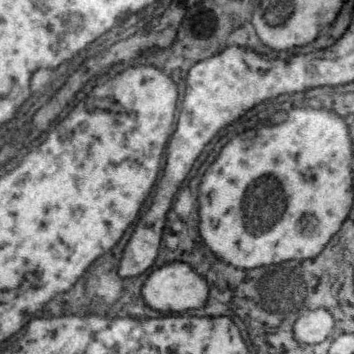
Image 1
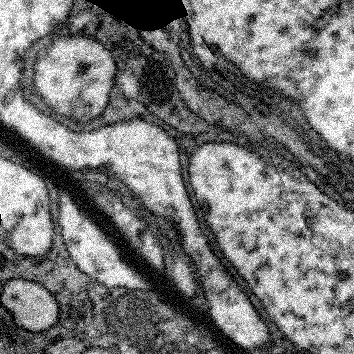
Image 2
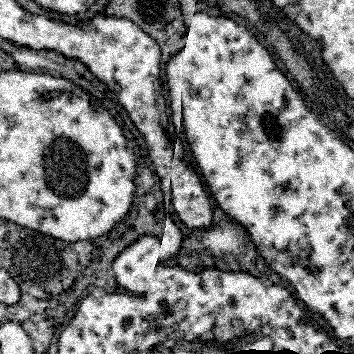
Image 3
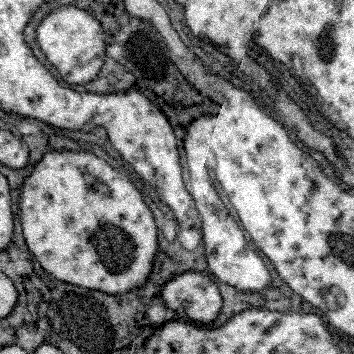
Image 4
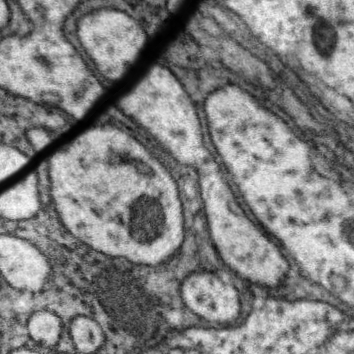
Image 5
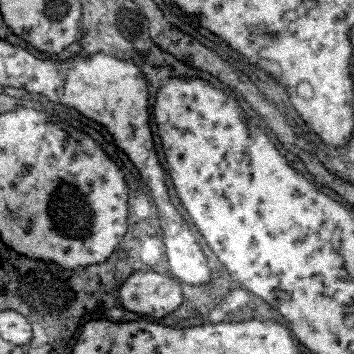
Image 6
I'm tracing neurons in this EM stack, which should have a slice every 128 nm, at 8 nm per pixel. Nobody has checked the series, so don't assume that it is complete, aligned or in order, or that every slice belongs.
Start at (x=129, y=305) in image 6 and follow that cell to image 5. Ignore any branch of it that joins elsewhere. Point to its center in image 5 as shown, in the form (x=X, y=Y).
(x=206, y=295)

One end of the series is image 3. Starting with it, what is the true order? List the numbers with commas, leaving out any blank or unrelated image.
3, 1, 6, 2, 4, 5

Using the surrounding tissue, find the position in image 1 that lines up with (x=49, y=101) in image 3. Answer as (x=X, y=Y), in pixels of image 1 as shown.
(x=296, y=127)

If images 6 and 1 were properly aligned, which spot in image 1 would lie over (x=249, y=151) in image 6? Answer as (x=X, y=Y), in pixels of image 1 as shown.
(x=75, y=148)

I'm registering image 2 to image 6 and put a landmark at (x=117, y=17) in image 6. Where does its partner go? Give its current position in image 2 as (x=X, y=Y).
(x=148, y=67)

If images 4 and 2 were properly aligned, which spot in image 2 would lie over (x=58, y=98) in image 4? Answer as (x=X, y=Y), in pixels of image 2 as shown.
(x=67, y=150)

